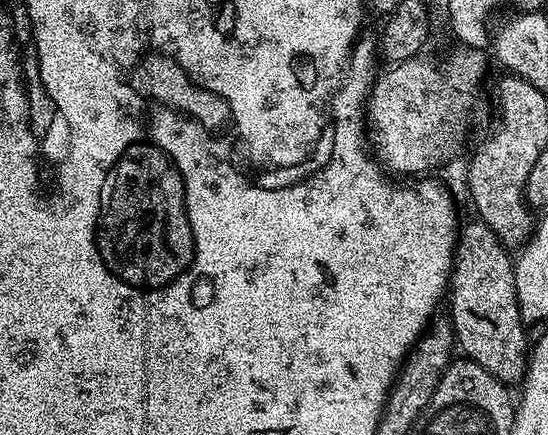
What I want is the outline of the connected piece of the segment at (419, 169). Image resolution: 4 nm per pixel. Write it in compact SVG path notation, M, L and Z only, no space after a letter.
M457 48L441 65L427 55L393 64L389 73L381 72L372 84L366 125L375 156L385 170L424 173L450 160L463 147L472 104L488 73L489 54L483 48Z

